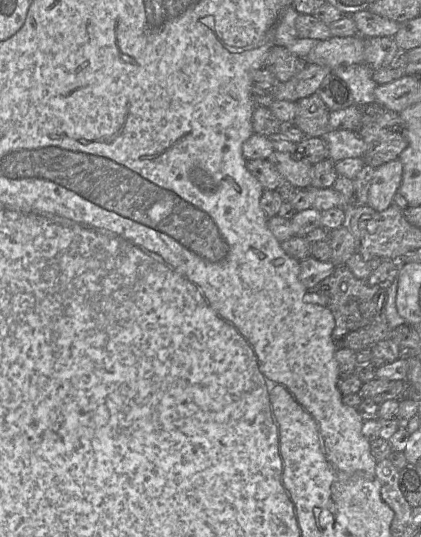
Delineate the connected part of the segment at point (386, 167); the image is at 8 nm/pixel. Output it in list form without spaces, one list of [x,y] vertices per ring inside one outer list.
[[[398,159],[375,168],[365,205],[376,211],[386,210],[393,203],[402,177],[403,166]]]

